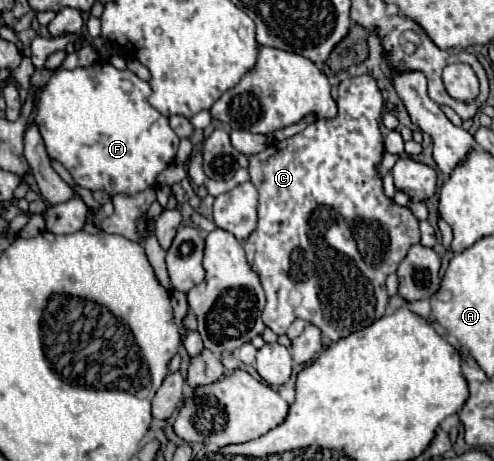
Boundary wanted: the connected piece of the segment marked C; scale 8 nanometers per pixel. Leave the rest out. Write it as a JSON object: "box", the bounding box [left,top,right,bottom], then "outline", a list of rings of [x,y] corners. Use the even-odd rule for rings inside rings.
{"box":[243,75,419,341],"outline":[[[369,75],[349,77],[349,79],[341,81],[337,105],[339,105],[339,113],[335,119],[319,119],[319,121],[307,125],[297,135],[283,139],[283,141],[275,141],[271,145],[267,145],[265,151],[249,157],[249,171],[253,171],[253,183],[259,191],[259,223],[257,223],[257,229],[251,233],[251,237],[243,243],[243,249],[247,255],[247,263],[251,265],[251,269],[255,269],[255,273],[259,273],[259,283],[263,285],[263,291],[267,297],[267,303],[263,309],[263,323],[267,327],[271,327],[277,335],[285,335],[287,327],[295,321],[295,317],[301,317],[301,319],[317,325],[329,341],[339,341],[339,339],[375,323],[377,319],[381,319],[385,315],[385,307],[389,301],[389,295],[385,289],[387,275],[395,273],[399,263],[407,255],[409,247],[419,243],[419,219],[413,215],[413,211],[407,205],[401,207],[383,193],[383,181],[377,173],[377,165],[385,153],[383,135],[379,131],[379,115],[381,115],[381,107],[383,107],[383,97],[381,97],[377,83]]]}

